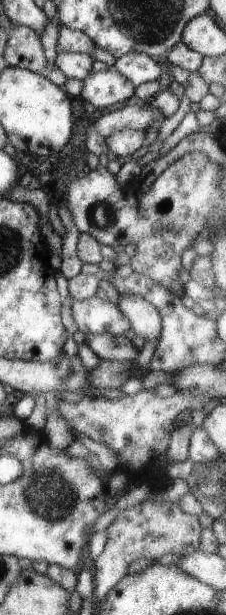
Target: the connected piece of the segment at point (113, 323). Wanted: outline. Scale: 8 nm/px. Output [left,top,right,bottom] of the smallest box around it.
[71,296,130,336]

